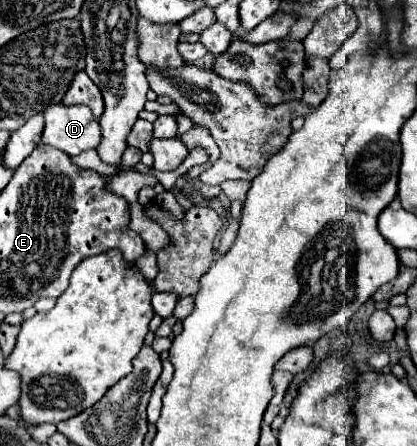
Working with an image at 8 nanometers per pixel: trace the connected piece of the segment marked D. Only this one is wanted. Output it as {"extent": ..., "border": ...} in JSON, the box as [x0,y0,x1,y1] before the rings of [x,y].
{"extent":[43,105,99,157],"border":[[[51,105],[43,111],[43,117],[43,143],[57,147],[71,157],[99,145],[99,125],[85,105]]]}

